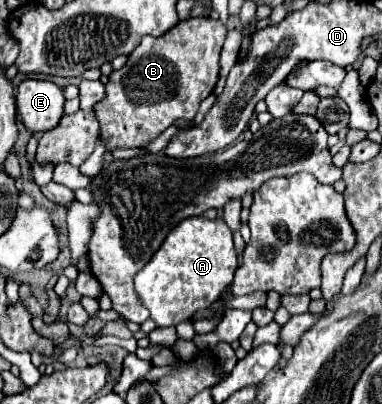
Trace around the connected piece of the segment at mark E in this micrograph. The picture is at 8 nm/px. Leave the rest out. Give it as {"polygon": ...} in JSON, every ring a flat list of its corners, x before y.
{"polygon":[[24,80,16,90,16,106,24,126,32,132,48,132,64,116,64,92,50,80]]}

